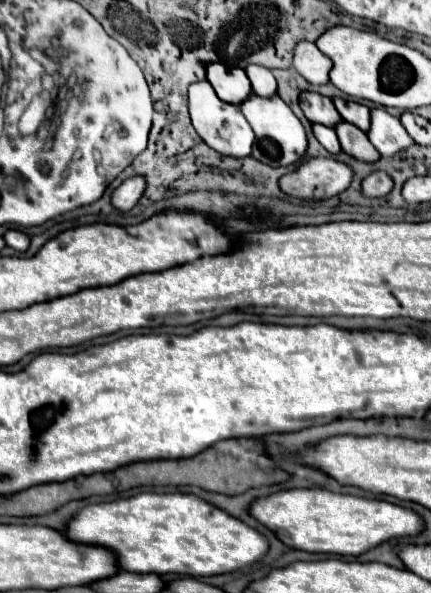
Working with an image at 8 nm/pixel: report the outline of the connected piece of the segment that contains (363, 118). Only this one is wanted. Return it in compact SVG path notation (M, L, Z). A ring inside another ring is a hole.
M334 97L334 107L338 109L338 113L342 115L344 121L360 127L362 131L368 131L370 127L370 109L366 105L360 105L356 101L344 101L340 97Z

